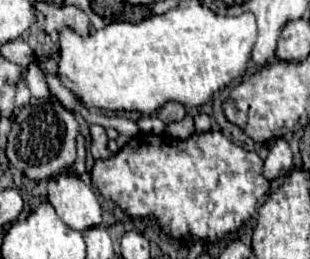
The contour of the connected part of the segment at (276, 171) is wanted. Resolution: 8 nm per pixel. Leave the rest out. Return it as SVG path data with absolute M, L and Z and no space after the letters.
M277 138L275 146L269 150L269 156L265 158L265 178L271 182L279 176L285 176L293 170L293 156L291 148L285 138Z

